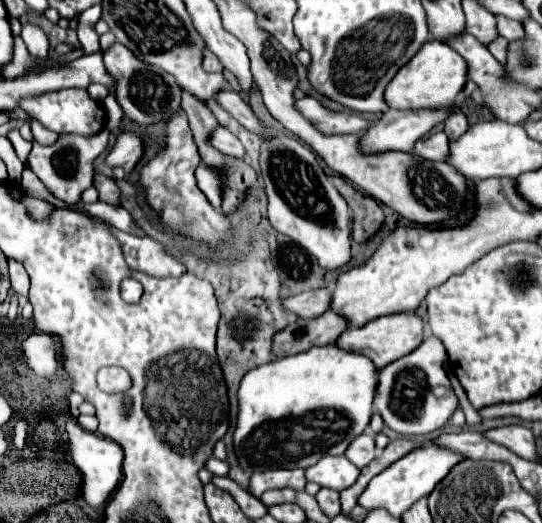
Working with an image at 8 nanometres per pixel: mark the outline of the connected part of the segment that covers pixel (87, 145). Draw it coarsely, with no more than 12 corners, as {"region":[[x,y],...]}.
{"region":[[111,132],[61,134],[33,144],[29,168],[63,202],[79,202],[93,184],[93,162]]}

